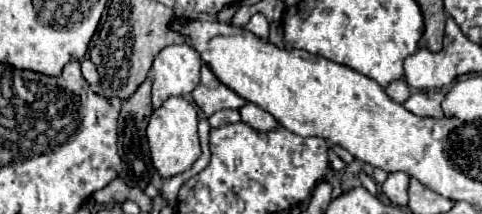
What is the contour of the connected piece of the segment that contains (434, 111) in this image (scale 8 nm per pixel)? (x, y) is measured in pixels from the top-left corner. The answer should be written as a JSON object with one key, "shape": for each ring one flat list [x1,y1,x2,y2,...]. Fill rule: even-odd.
{"shape":[[429,90,429,92,417,92,411,94,411,98,403,104,409,112,417,116,431,116,431,118,443,118,441,102,445,98,445,90]]}

